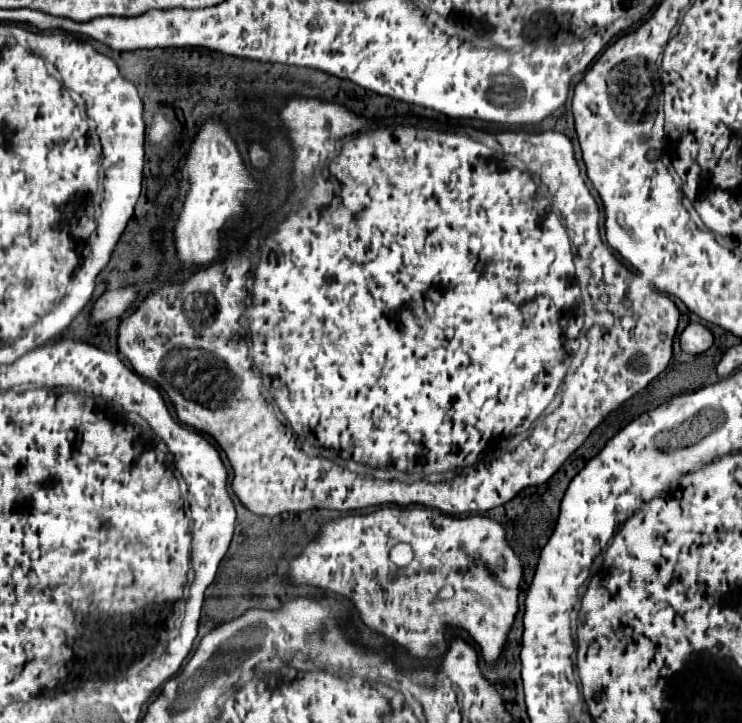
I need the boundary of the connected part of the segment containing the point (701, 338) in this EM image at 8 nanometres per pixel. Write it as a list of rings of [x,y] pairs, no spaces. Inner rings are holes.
[[[692,323],[680,333],[680,347],[684,353],[692,353],[692,355],[704,353],[712,345],[712,341],[714,341],[712,333],[700,323]]]

